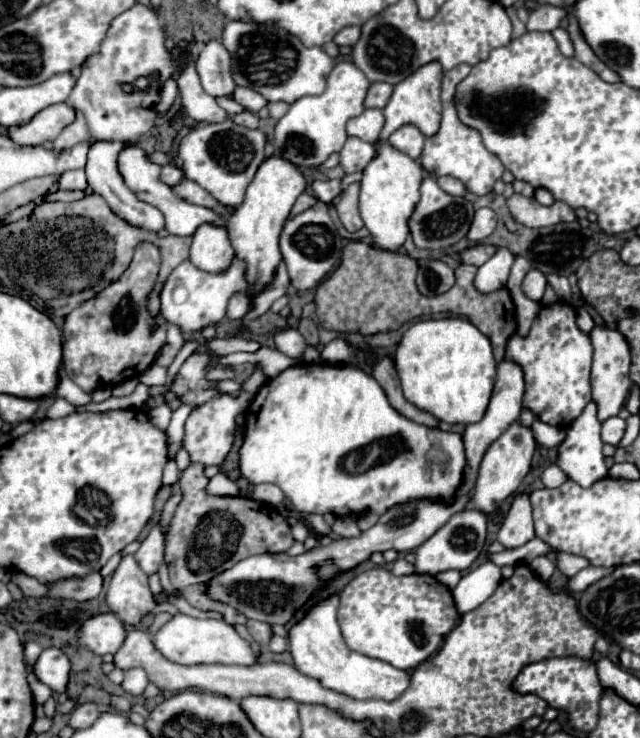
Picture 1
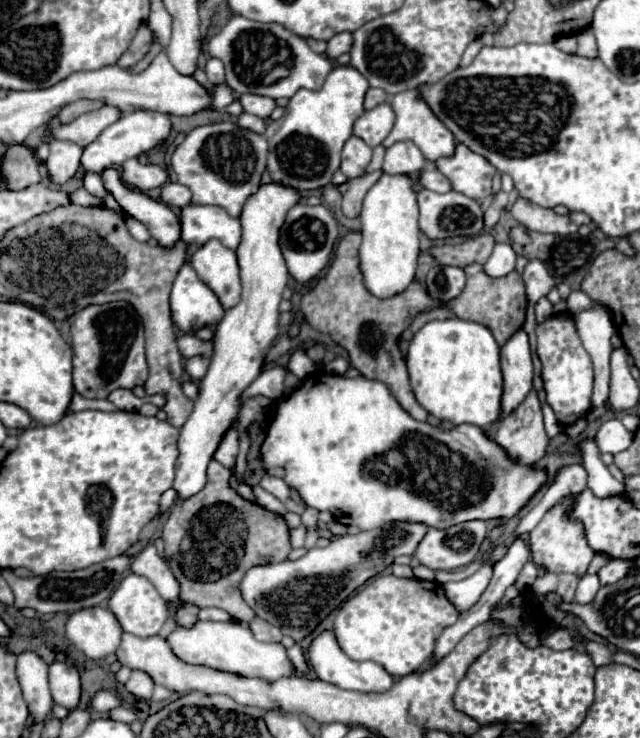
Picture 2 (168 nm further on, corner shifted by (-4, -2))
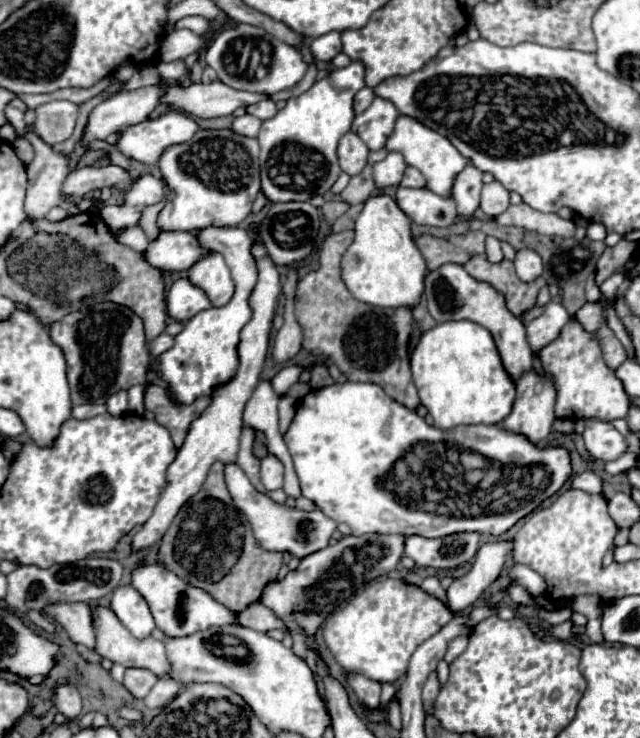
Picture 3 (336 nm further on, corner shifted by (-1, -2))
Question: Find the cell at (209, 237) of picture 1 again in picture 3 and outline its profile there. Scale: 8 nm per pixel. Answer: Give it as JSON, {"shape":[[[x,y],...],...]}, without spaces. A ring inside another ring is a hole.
{"shape":[[[209,253],[197,261],[189,271],[187,279],[205,291],[213,307],[223,307],[233,297],[235,285],[225,259],[219,253]]]}

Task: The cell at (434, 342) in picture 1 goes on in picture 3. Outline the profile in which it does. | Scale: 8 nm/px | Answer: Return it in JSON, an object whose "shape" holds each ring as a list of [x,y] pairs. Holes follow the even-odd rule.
{"shape":[[[447,321],[425,331],[411,353],[411,371],[419,389],[419,399],[433,417],[433,425],[439,429],[451,429],[457,425],[497,425],[513,409],[515,381],[505,371],[491,333],[479,323]]]}

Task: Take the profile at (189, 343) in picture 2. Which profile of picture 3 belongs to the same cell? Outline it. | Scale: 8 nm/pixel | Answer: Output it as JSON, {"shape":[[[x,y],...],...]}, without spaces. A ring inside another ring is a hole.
{"shape":[[[161,333],[161,335],[157,335],[155,339],[151,339],[147,343],[147,349],[149,349],[151,355],[159,355],[159,353],[167,351],[171,345],[173,345],[173,337],[167,335],[167,333]]]}

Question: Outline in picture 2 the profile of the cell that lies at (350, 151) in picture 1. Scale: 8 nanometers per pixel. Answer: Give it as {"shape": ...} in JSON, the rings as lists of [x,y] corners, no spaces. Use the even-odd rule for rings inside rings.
{"shape":[[[350,137],[342,149],[342,165],[340,171],[348,177],[360,177],[372,159],[372,147],[368,147],[362,139]]]}

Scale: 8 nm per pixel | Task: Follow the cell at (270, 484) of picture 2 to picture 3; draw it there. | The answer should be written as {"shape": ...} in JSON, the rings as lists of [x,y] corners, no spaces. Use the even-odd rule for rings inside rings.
{"shape":[[[267,455],[261,459],[261,481],[265,489],[283,487],[283,463],[275,455]]]}

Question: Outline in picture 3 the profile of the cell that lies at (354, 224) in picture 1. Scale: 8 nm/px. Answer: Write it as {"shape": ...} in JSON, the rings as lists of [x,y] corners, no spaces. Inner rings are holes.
{"shape":[[[367,165],[365,171],[361,171],[361,175],[351,177],[349,185],[341,193],[341,199],[349,205],[355,205],[355,203],[367,201],[373,195],[373,191],[375,191],[375,185],[371,179],[371,165]]]}

